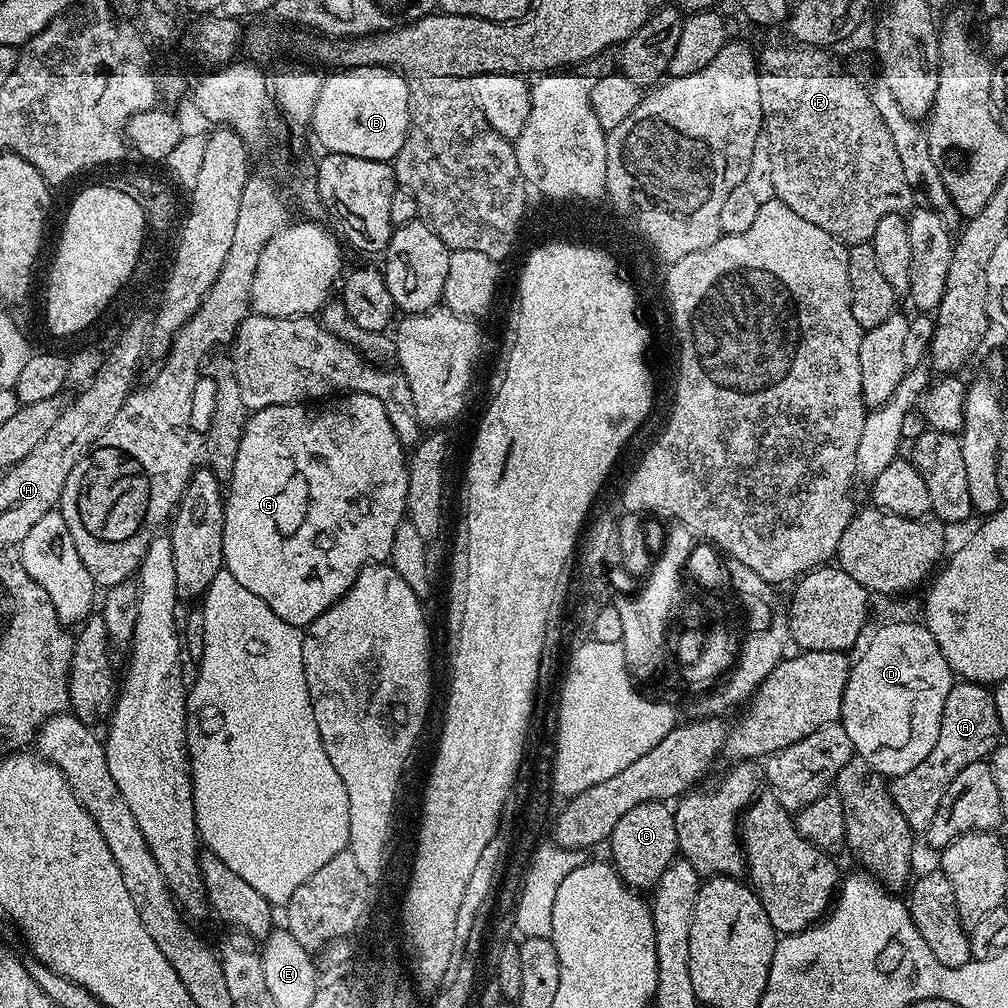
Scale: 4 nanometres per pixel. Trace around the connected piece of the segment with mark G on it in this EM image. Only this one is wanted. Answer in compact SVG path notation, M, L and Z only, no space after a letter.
M349 392L337 395L335 398L325 399L309 406L303 404L287 404L286 406L266 406L262 410L252 412L245 419L242 442L238 442L238 458L230 465L232 481L226 484L226 499L224 502L224 533L222 534L222 550L224 551L224 568L238 578L250 594L258 594L282 622L293 624L304 630L318 618L334 602L338 602L358 578L360 571L367 564L375 564L391 557L394 546L394 536L400 524L405 523L408 507L406 494L408 493L408 461L406 449L400 443L398 434L394 434L394 426L390 426L390 418L386 414L386 406L378 402L370 394Z

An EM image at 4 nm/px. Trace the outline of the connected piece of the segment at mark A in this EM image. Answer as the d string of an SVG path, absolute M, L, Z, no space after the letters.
M971 682L953 683L950 694L946 694L946 706L942 710L942 726L938 730L938 742L914 770L906 774L891 777L888 789L894 798L894 806L902 810L902 818L911 826L913 833L927 833L934 814L938 814L938 805L942 803L942 794L946 786L979 760L987 761L1001 739L1000 719L996 709L995 695L985 685Z

